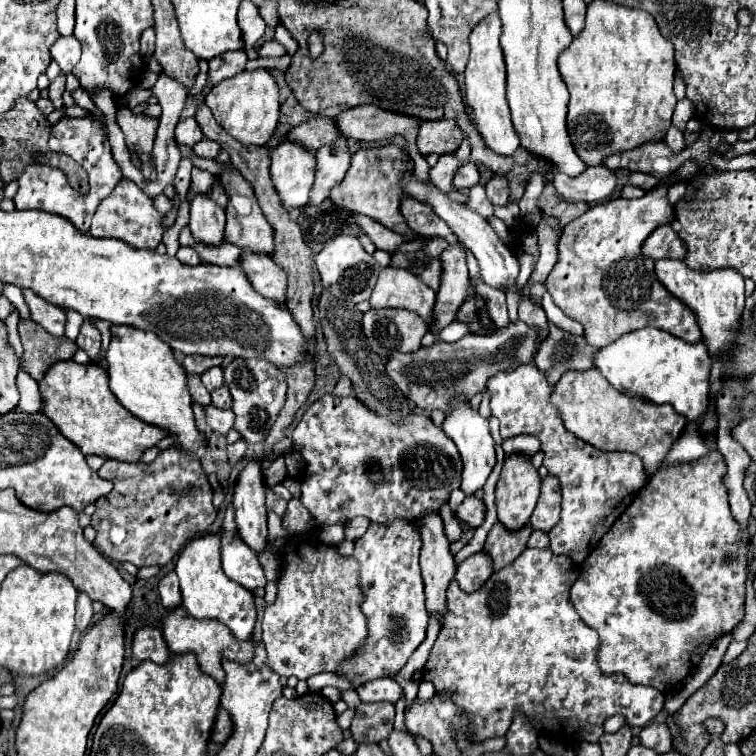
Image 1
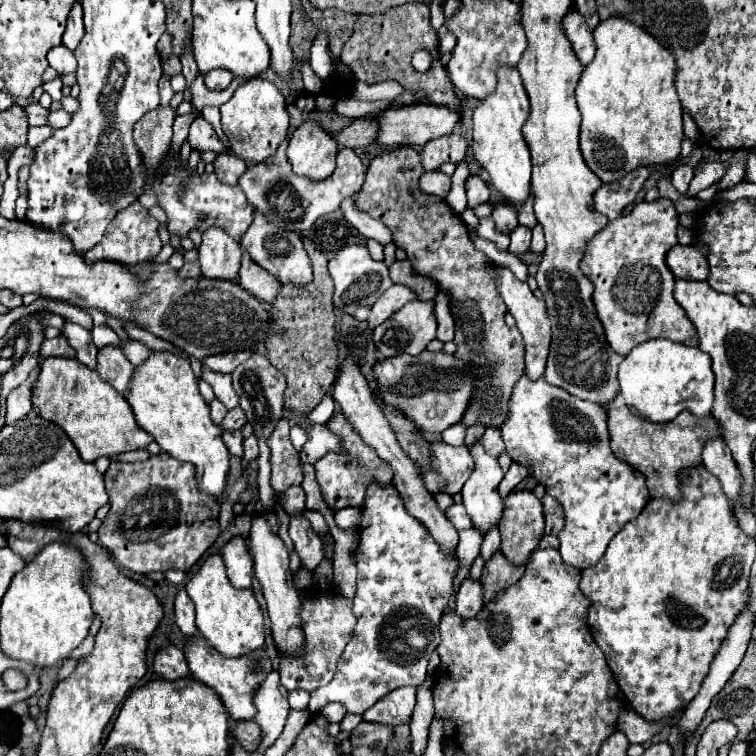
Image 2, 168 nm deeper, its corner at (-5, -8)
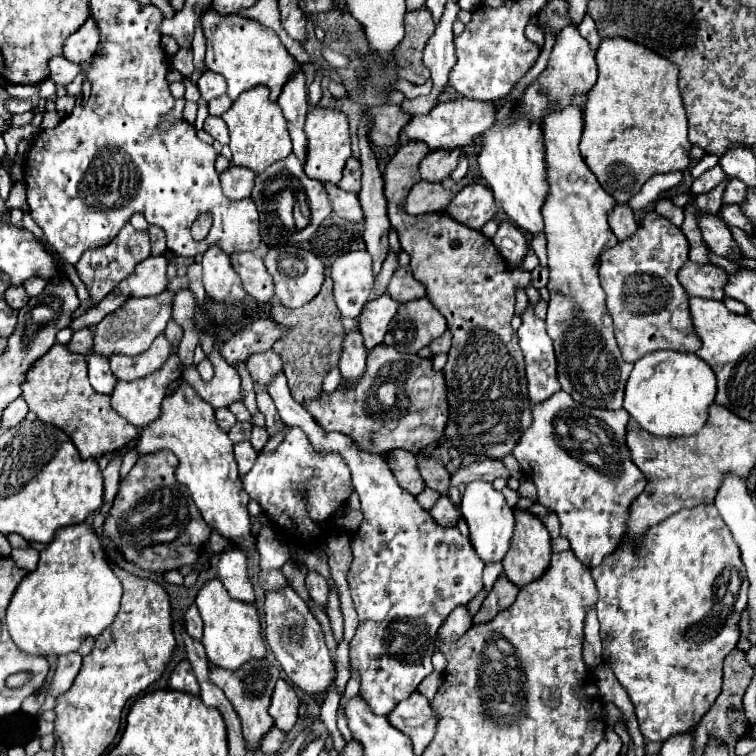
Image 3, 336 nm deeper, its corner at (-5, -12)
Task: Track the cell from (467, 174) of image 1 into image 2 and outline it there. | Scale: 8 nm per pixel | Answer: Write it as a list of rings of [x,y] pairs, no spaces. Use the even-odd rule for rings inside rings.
[[[468,176],[466,180],[466,196],[468,196],[468,208],[474,208],[482,202],[488,202],[490,198],[490,190],[484,184],[484,180],[480,176]]]

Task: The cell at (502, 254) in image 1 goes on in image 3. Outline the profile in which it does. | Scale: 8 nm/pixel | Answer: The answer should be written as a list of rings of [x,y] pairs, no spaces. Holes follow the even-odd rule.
[[[530,304],[526,314],[522,314],[522,326],[518,330],[520,348],[526,358],[526,376],[530,400],[540,404],[548,396],[560,390],[556,376],[556,358],[552,338],[546,334],[544,320],[534,316],[534,306]]]

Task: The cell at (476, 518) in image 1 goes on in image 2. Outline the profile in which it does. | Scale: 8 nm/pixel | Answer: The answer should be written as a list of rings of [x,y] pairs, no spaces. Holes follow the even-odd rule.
[[[454,504],[452,508],[448,508],[446,516],[456,526],[456,530],[468,530],[468,528],[472,528],[472,520],[468,520],[468,514],[466,514],[462,504]]]

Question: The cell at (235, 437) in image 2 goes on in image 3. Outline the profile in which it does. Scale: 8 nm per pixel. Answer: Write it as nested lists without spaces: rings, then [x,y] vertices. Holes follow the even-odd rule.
[[[240,442],[234,446],[234,454],[236,454],[236,462],[238,462],[238,470],[240,470],[240,476],[248,474],[252,464],[256,462],[256,456],[258,452],[252,448],[250,442]]]

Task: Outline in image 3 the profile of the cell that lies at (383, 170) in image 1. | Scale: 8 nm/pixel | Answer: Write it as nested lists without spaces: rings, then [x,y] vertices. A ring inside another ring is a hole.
[[[410,140],[402,144],[396,152],[396,156],[390,160],[390,164],[384,170],[384,188],[386,188],[386,200],[388,200],[388,216],[392,226],[398,230],[400,246],[404,252],[410,254],[410,268],[418,282],[426,286],[426,294],[430,302],[444,314],[448,320],[448,330],[452,332],[452,348],[448,352],[448,362],[444,366],[444,378],[446,378],[446,392],[448,392],[448,424],[444,430],[446,440],[450,446],[454,446],[458,452],[474,454],[478,460],[492,458],[502,460],[508,454],[512,454],[512,448],[518,444],[524,428],[532,424],[532,412],[530,412],[530,398],[528,398],[528,384],[526,384],[526,372],[524,372],[524,356],[518,346],[518,336],[510,326],[510,320],[514,316],[514,298],[518,288],[528,288],[532,284],[532,276],[524,268],[512,270],[504,256],[496,252],[490,238],[486,238],[482,232],[472,230],[454,218],[450,218],[446,212],[432,212],[432,214],[420,214],[410,216],[400,206],[410,192],[410,188],[420,180],[418,164],[420,160],[430,152],[426,144],[420,144],[418,140]]]

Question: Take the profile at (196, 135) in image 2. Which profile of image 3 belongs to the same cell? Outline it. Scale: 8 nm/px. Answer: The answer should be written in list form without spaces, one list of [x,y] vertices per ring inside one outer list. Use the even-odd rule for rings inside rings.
[[[208,116],[206,124],[204,124],[204,130],[214,140],[218,140],[220,144],[228,144],[228,126],[226,126],[226,122],[220,116]]]

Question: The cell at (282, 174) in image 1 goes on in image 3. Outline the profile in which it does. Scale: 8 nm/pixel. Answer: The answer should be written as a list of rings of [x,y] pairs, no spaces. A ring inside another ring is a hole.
[[[316,106],[308,112],[304,132],[308,136],[308,158],[304,164],[304,172],[320,182],[334,182],[338,184],[342,178],[342,170],[346,160],[350,158],[350,126],[348,116],[336,108],[322,108]]]

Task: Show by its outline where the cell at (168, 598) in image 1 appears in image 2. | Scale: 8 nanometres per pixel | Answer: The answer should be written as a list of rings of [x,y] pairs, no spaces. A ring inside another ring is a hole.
[[[184,590],[178,592],[176,602],[174,602],[174,618],[178,628],[182,630],[184,636],[194,636],[196,634],[196,624],[194,624],[194,604],[188,598]]]

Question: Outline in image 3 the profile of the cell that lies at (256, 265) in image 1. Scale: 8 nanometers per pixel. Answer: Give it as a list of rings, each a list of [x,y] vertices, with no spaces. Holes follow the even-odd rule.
[[[238,252],[230,256],[230,262],[242,280],[244,290],[256,302],[268,302],[274,296],[272,276],[264,268],[264,262],[260,256],[256,256],[254,252]]]

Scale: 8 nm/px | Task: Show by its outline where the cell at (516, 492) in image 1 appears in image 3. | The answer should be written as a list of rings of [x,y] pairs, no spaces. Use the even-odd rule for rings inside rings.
[[[514,510],[514,516],[516,528],[502,566],[508,580],[522,588],[546,572],[552,558],[552,546],[548,530],[534,514]]]

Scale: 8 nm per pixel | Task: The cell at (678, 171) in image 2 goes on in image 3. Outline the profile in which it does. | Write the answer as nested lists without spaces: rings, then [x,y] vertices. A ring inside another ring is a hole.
[[[700,216],[700,228],[704,234],[704,240],[708,244],[708,248],[722,258],[728,258],[734,250],[740,252],[740,246],[734,242],[728,226],[724,224],[724,220],[720,216]]]

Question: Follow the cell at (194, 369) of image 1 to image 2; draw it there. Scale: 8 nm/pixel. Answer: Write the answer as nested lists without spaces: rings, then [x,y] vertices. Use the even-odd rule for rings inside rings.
[[[228,352],[228,354],[220,354],[220,356],[208,356],[202,360],[202,366],[212,370],[212,372],[222,372],[222,374],[230,374],[236,370],[236,366],[240,362],[244,362],[248,356],[252,356],[252,352]]]

